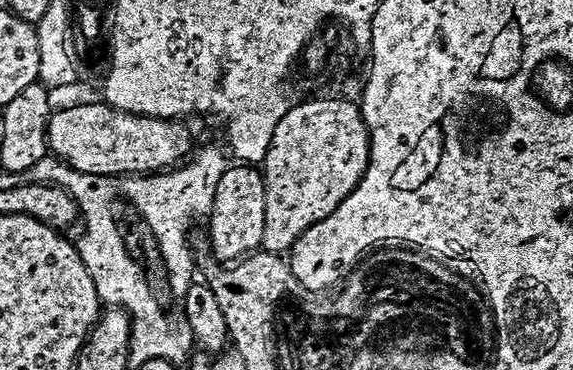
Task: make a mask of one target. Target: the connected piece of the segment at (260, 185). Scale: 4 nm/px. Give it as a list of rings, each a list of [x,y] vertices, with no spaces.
[[[230,165],[215,185],[213,204],[209,206],[209,247],[217,261],[236,261],[260,248],[265,228],[265,180],[253,165]]]

